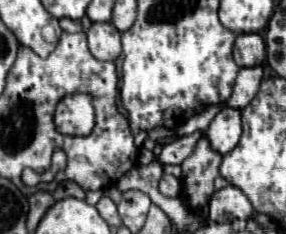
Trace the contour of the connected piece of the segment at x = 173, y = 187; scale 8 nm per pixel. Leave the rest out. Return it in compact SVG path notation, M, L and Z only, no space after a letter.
M163 174L163 178L161 178L161 182L159 182L159 190L161 190L161 194L165 194L165 196L179 196L179 192L181 192L181 182L175 178L175 176L171 176L171 174Z

